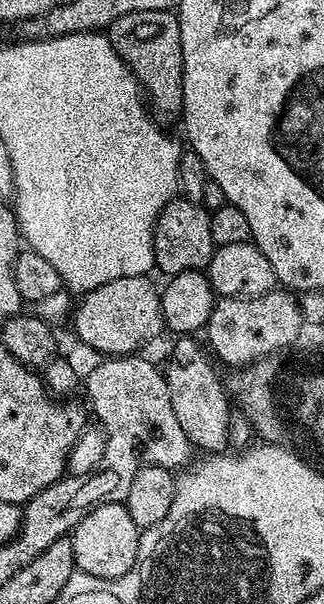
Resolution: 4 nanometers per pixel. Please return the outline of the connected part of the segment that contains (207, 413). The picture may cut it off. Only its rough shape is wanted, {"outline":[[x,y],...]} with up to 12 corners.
{"outline":[[180,337],[164,371],[170,409],[193,448],[220,453],[229,392],[196,337]]}

